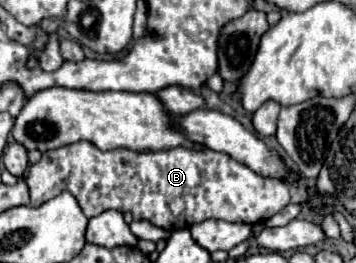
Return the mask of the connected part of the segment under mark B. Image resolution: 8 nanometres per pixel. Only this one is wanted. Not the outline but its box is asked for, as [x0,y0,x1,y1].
[25,142,289,232]

